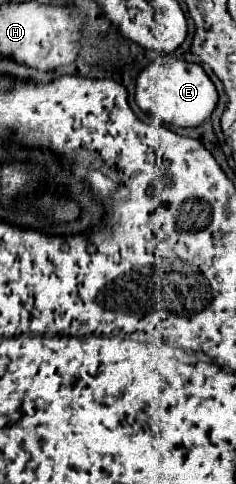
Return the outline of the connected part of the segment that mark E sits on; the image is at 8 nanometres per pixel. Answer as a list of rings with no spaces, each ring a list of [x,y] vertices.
[[[156,60],[144,68],[136,80],[136,104],[154,114],[162,124],[194,128],[206,122],[218,104],[218,92],[200,64],[184,60]]]

